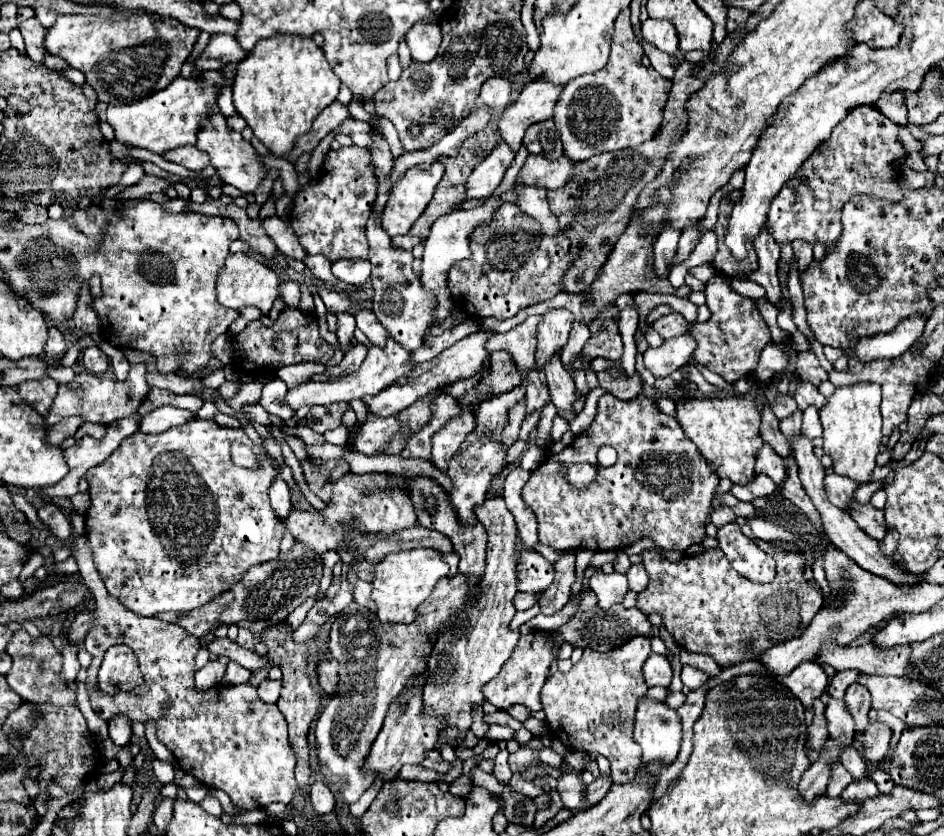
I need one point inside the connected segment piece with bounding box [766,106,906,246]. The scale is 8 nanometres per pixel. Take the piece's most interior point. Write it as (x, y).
(860, 157)

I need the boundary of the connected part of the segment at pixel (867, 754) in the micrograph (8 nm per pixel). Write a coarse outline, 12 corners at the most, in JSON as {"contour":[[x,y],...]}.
{"contour":[[878,720],[854,740],[864,744],[864,758],[884,762],[890,728]]}

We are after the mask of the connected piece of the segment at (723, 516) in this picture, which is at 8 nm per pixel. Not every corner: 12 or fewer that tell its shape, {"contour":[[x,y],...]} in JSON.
{"contour":[[728,506],[712,512],[712,524],[718,528],[734,522],[736,516]]}

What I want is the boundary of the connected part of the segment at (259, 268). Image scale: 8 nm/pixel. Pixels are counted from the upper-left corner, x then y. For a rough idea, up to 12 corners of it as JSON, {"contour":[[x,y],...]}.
{"contour":[[230,254],[216,280],[226,308],[268,314],[278,276],[250,254]]}

